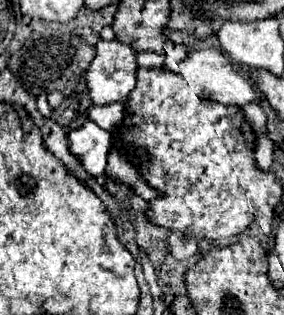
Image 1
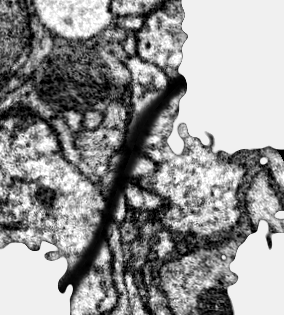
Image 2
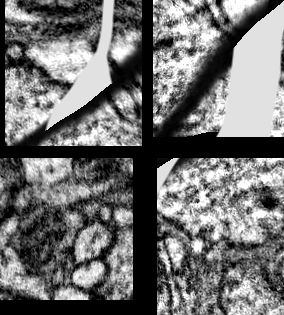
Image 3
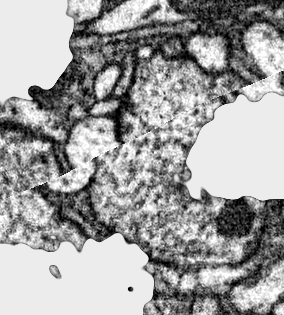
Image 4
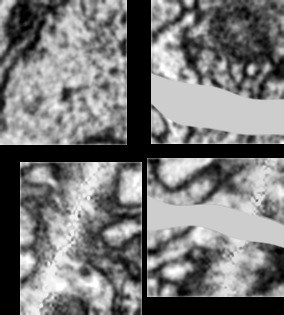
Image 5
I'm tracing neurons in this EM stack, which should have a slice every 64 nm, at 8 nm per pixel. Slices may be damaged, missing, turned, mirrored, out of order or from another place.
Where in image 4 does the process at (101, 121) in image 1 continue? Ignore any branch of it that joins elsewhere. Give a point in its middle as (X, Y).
(109, 107)

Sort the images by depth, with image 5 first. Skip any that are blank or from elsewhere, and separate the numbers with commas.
5, 2, 1, 3, 4

